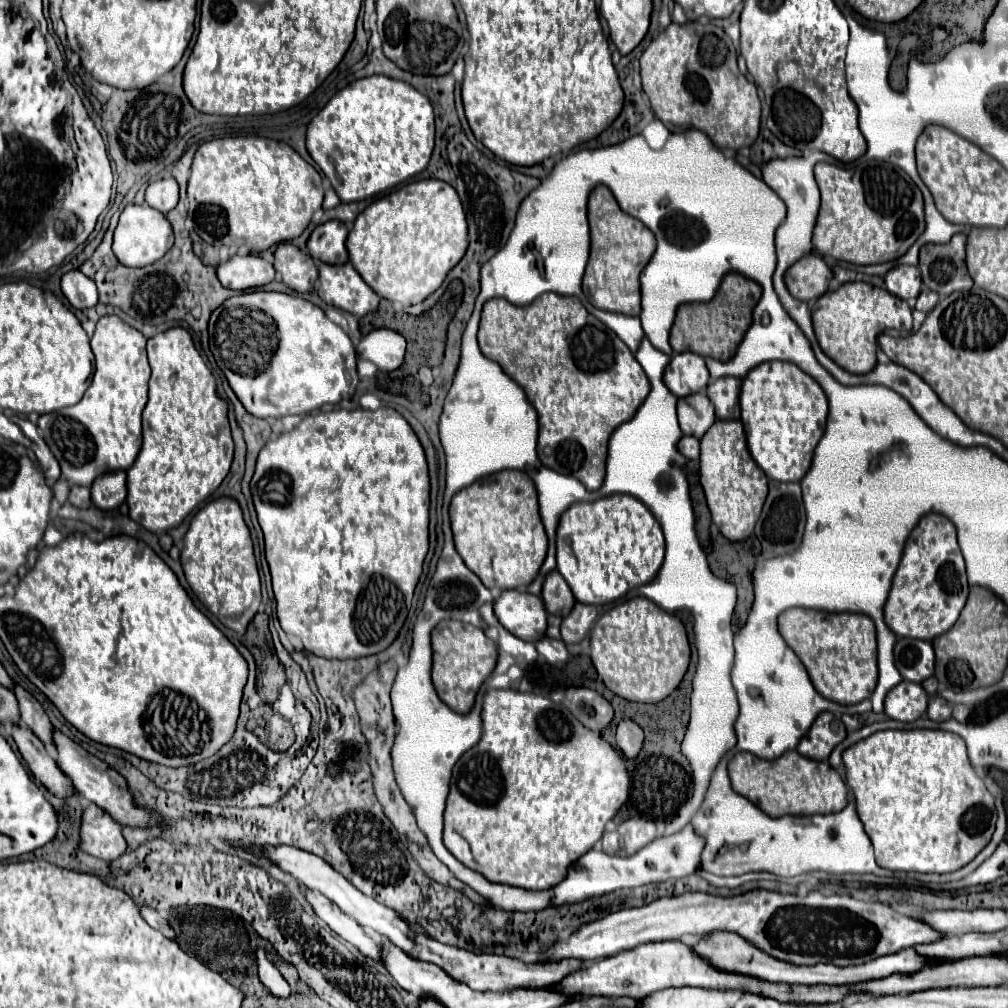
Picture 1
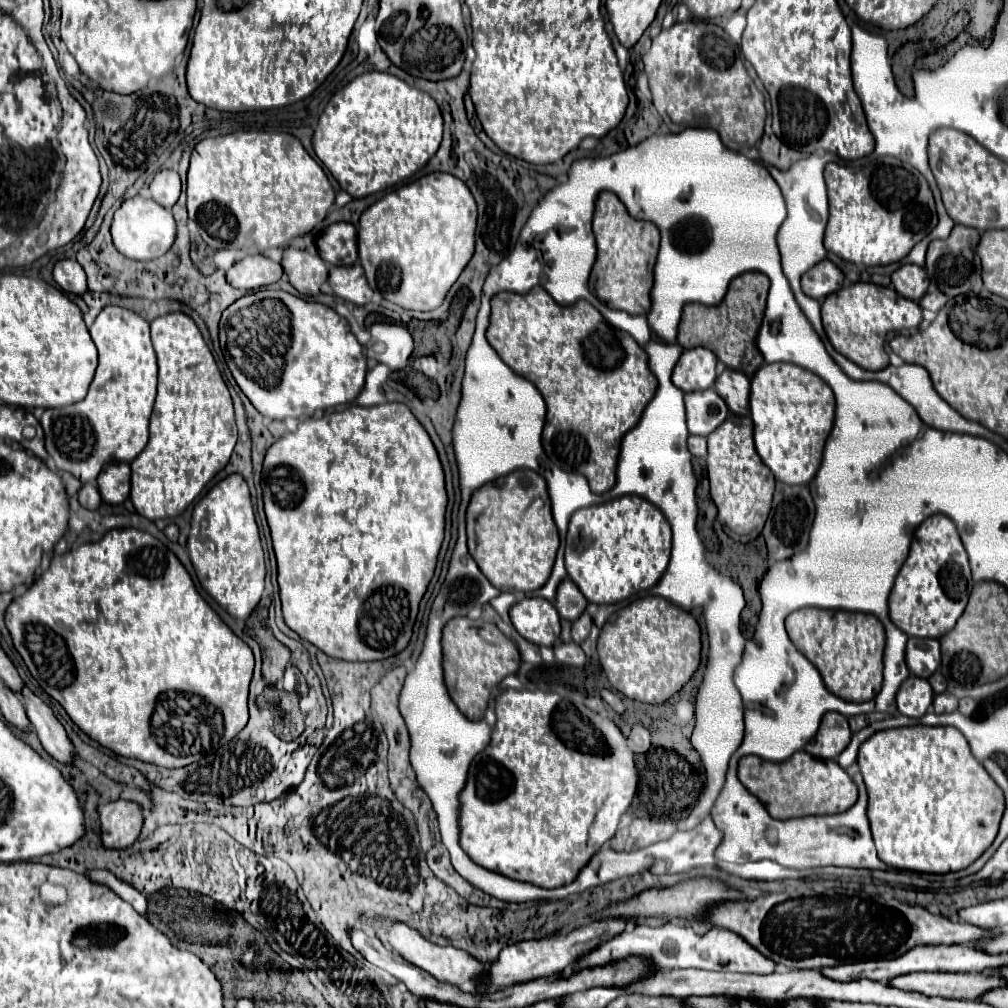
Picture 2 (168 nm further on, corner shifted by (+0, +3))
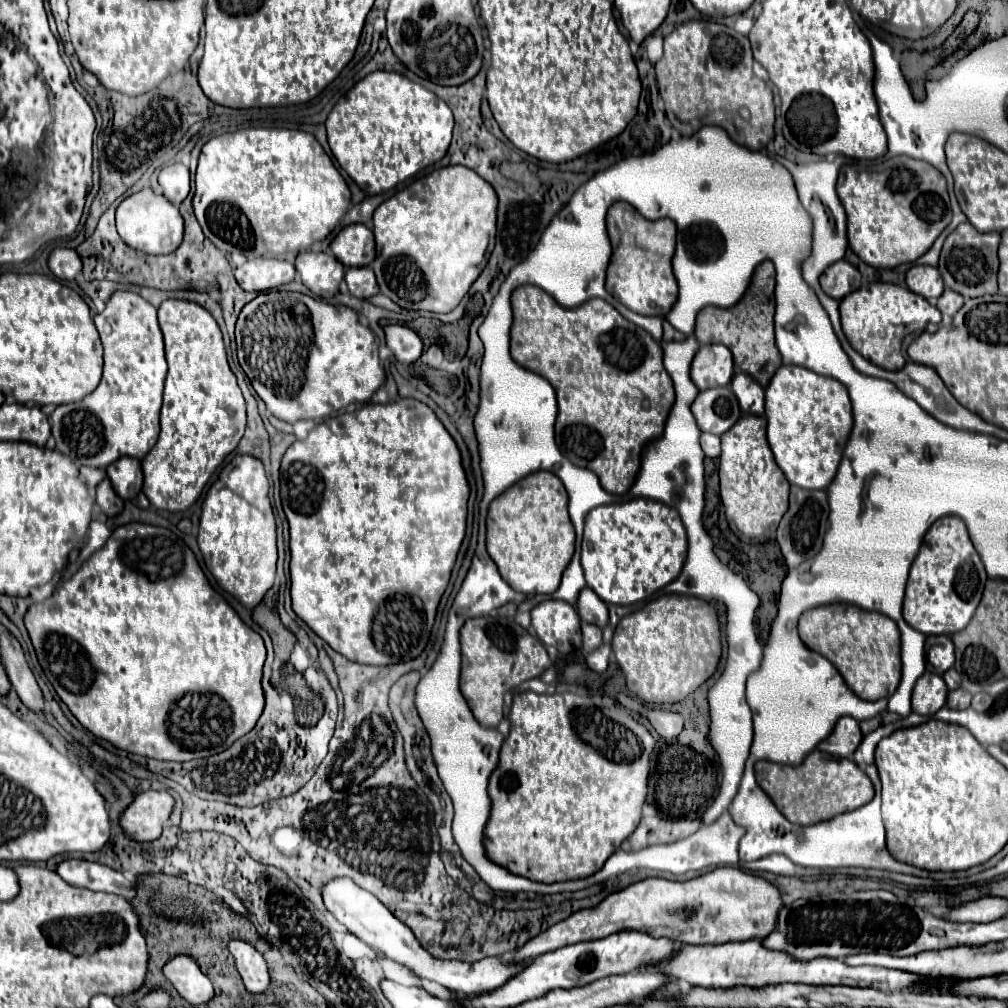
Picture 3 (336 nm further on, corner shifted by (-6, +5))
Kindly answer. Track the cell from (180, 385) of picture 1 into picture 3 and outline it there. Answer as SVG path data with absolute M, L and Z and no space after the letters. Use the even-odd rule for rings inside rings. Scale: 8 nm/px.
M168 299L158 307L158 323L164 333L168 377L160 437L142 459L142 491L156 509L184 511L200 497L216 467L238 447L246 427L246 405L228 367L222 333L204 307Z

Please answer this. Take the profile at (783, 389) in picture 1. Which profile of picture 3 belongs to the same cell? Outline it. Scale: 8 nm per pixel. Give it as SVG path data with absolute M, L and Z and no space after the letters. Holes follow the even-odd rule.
M782 365L766 387L764 415L768 421L768 443L774 459L790 485L804 489L826 489L836 475L838 463L842 459L844 445L852 429L852 405L846 387L830 377L820 377L810 369L798 365Z

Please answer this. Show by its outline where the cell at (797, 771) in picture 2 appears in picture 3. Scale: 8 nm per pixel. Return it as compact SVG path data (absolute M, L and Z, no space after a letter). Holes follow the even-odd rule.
M814 749L800 765L778 765L772 761L758 761L754 765L756 781L782 811L782 815L794 825L812 825L824 819L832 819L840 813L858 809L872 801L874 787L866 773L852 763L852 759L828 757Z

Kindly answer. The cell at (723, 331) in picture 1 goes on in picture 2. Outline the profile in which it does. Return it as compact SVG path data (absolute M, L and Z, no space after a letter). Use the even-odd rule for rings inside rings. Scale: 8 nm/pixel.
M758 271L744 273L730 283L730 289L722 301L722 305L700 305L690 303L684 307L682 321L678 327L678 343L684 349L690 347L706 347L718 355L718 359L734 369L742 371L746 377L754 377L754 373L762 367L764 357L756 347L756 335L762 325L764 309L766 309L766 295L768 295L768 277Z

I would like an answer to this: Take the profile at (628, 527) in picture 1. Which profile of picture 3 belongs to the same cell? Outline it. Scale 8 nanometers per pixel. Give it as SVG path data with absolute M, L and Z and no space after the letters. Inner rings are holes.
M632 499L626 503L612 503L604 507L596 507L588 513L584 523L584 539L582 539L582 569L586 585L604 601L612 605L632 605L644 597L650 597L660 587L672 583L682 571L686 559L686 531L680 523L678 513L654 499Z

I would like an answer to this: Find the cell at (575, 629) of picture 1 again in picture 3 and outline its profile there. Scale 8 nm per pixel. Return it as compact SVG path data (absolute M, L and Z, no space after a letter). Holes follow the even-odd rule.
M582 623L582 651L594 651L602 643L602 631L600 627L592 623Z

